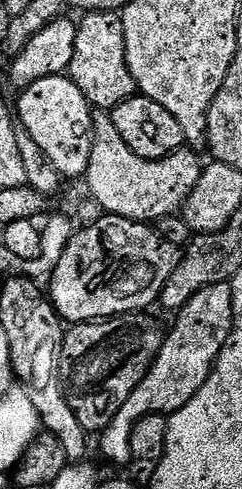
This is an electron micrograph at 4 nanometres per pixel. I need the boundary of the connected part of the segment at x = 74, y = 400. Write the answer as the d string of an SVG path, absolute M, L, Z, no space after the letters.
M149 312L125 313L100 321L74 323L65 330L60 359L62 389L68 406L87 435L101 434L116 419L128 395L140 387L162 346L164 325Z

